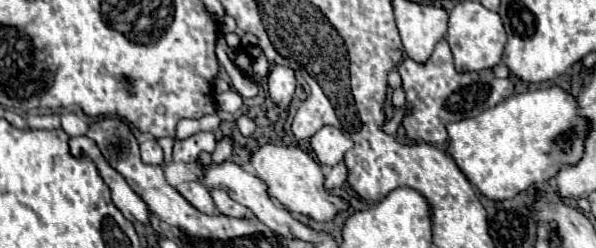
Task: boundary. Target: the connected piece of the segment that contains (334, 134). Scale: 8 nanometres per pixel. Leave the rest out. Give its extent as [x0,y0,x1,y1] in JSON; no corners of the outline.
[311,127,353,165]

